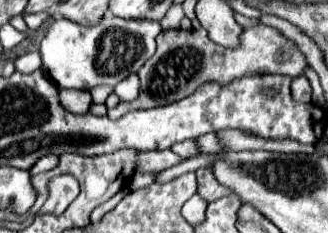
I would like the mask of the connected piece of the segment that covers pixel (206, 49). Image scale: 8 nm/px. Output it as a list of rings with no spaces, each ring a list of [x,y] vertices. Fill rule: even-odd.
[[[259,23],[259,27],[251,27],[243,31],[241,43],[235,49],[217,45],[207,37],[207,31],[191,29],[191,31],[161,31],[157,37],[157,51],[151,59],[145,61],[145,65],[137,71],[137,77],[141,81],[139,85],[139,97],[129,103],[119,103],[113,109],[107,109],[107,115],[111,119],[123,117],[127,111],[135,109],[153,109],[163,107],[175,101],[181,101],[183,97],[189,97],[195,93],[203,83],[213,81],[219,85],[227,85],[233,79],[239,79],[243,75],[263,75],[263,73],[279,73],[279,75],[291,75],[297,77],[307,67],[305,55],[299,51],[295,43],[285,39],[277,29],[267,27]]]

